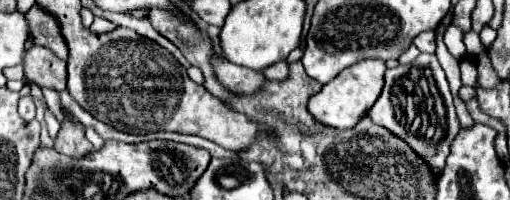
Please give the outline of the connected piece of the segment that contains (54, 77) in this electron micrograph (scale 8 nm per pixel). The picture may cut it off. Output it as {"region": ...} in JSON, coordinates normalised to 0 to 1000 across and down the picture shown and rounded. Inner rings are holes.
{"region":[[[59,230],[47,270],[47,370],[75,430],[122,460],[129,440],[129,310],[86,230]]]}

